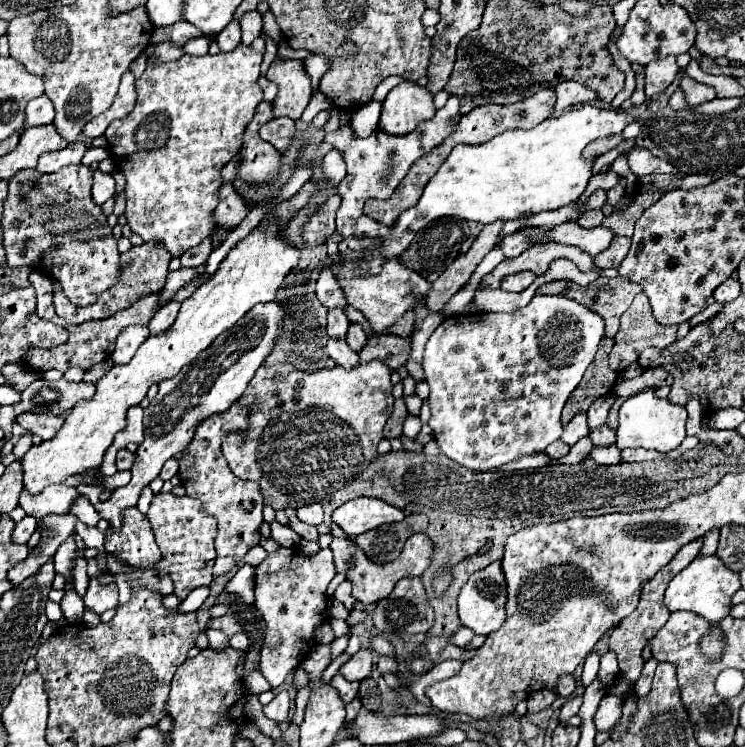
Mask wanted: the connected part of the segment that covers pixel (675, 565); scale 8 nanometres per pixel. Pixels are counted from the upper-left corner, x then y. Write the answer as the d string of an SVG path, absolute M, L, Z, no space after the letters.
M695 539L693 543L687 543L687 545L643 587L639 607L637 607L629 617L625 617L625 619L617 625L617 629L611 633L609 649L617 655L617 659L619 659L619 673L621 673L625 679L629 679L629 681L633 681L633 683L639 679L641 669L643 669L643 663L645 663L643 657L641 657L641 651L643 651L645 643L647 643L651 637L657 635L657 631L661 629L661 625L665 625L667 619L669 619L669 615L671 615L669 609L667 609L665 603L663 603L663 593L665 593L669 581L671 581L681 569L685 569L685 567L701 553L701 547L703 547L703 539Z

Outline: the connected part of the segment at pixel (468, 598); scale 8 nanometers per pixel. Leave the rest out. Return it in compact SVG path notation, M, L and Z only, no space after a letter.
M501 561L487 565L481 571L475 571L459 593L459 617L465 627L475 635L489 635L497 631L505 621L505 577L501 571Z

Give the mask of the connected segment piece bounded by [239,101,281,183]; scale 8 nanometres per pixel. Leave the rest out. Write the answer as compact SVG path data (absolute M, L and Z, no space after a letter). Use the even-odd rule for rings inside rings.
M261 101L255 111L255 117L251 119L245 131L243 147L239 151L239 155L243 157L241 167L239 167L239 177L249 183L265 183L267 179L277 179L281 155L271 143L259 137L261 123L267 123L271 117L273 117L271 103Z

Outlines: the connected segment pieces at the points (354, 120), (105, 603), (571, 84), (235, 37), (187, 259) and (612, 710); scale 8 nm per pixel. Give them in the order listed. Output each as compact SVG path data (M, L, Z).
M371 99L369 103L361 105L357 111L351 113L349 127L353 129L353 133L355 133L357 137L367 137L367 135L371 135L371 133L377 129L379 115L381 115L381 107L383 107L381 101Z
M97 579L89 581L89 589L83 597L85 607L101 615L107 609L115 609L119 599L117 599L117 585L101 585Z
M565 81L559 83L555 87L557 93L557 105L555 105L555 113L561 113L567 107L575 107L575 105L585 105L597 99L597 93L577 81Z
M231 21L219 35L217 35L217 45L221 51L233 51L241 43L241 27L239 21Z
M203 239L197 247L191 247L189 251L185 251L181 255L181 265L183 267L199 267L199 265L203 265L207 261L211 251L213 251L211 239Z
M607 693L593 717L593 723L597 727L597 731L607 731L611 729L617 719L621 717L621 707L623 707L623 699L621 697L615 697L613 693Z

